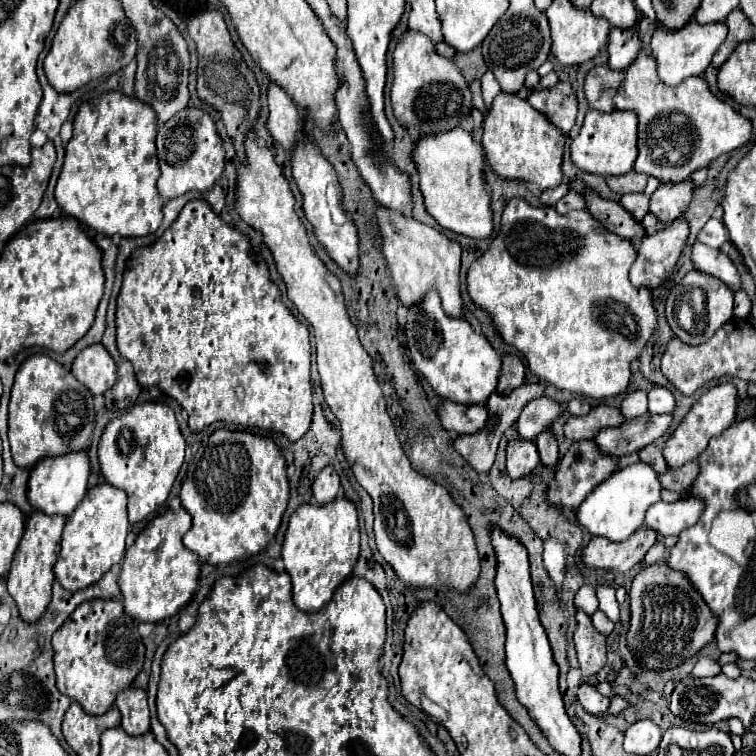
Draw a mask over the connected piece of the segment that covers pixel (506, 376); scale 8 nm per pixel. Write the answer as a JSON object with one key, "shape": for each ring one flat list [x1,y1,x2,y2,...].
{"shape":[[502,354,502,370,498,380,498,392,506,394,524,384,524,364,514,354]]}

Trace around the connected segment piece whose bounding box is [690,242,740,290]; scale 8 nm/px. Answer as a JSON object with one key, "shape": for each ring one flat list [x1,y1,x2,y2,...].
{"shape":[[694,242,692,246,692,264,696,270,704,272,704,274,710,274,710,276,716,276,720,278,722,282,726,282,732,290,740,290,740,278,738,278,738,270,736,266,732,264,732,260,716,250,716,248,710,248,706,244,700,244,700,242]]}

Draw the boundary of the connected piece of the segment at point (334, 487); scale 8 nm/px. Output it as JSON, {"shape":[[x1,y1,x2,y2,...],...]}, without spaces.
{"shape":[[326,466,312,484,314,500,318,504,328,504,338,496,338,490,340,490,340,478,332,466]]}

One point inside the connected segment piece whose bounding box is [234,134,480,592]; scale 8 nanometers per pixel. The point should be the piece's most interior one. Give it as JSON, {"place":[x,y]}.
{"place":[420,530]}

